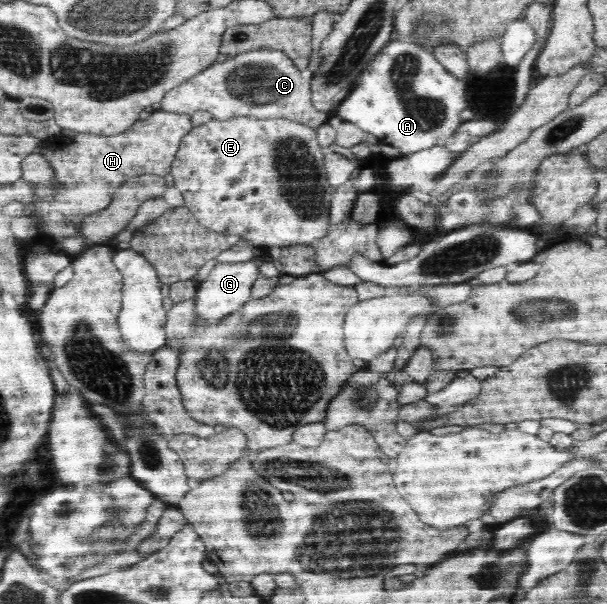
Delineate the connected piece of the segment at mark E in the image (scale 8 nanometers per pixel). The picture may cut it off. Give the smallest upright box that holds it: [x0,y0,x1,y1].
[171,116,335,247]

